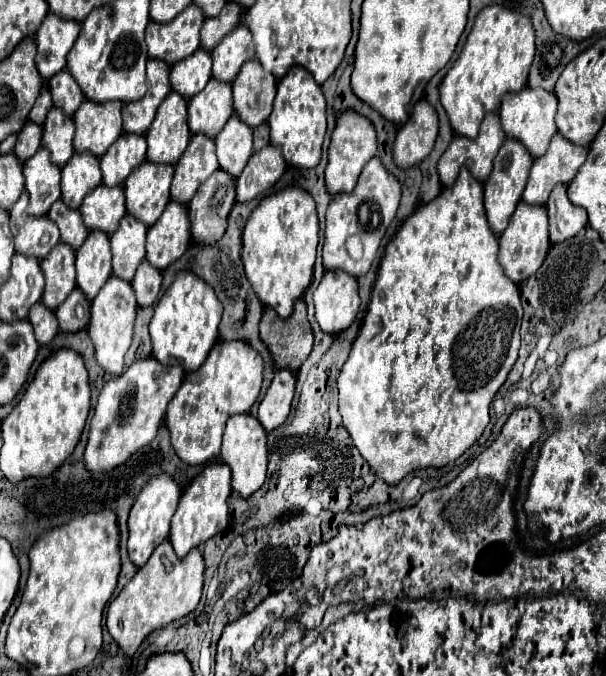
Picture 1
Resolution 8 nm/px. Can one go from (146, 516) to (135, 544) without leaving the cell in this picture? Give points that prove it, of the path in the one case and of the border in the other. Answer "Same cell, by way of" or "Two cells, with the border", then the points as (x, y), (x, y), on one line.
Same cell, by way of (137, 530)

